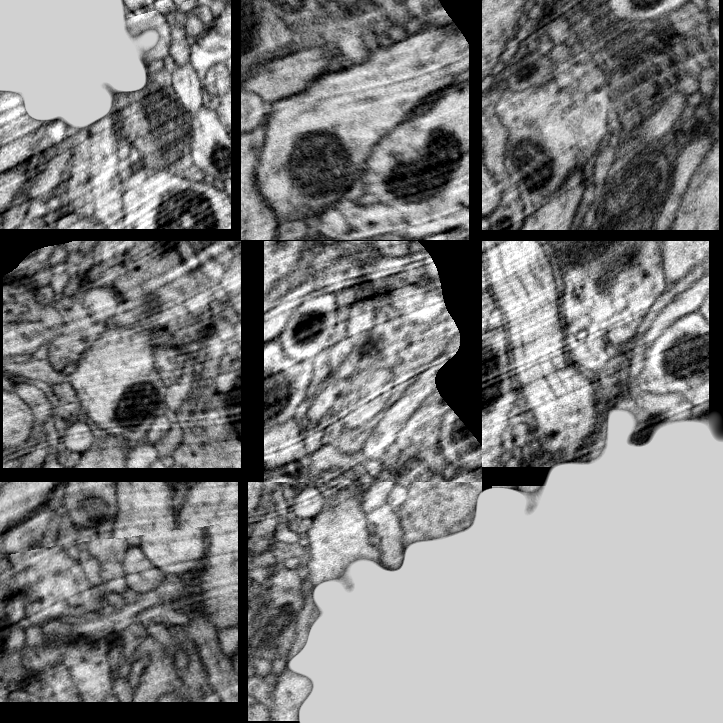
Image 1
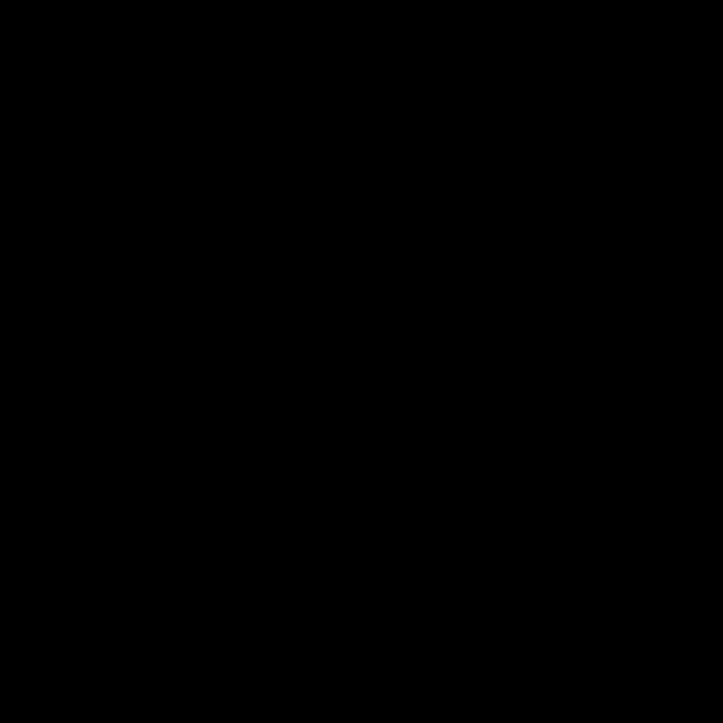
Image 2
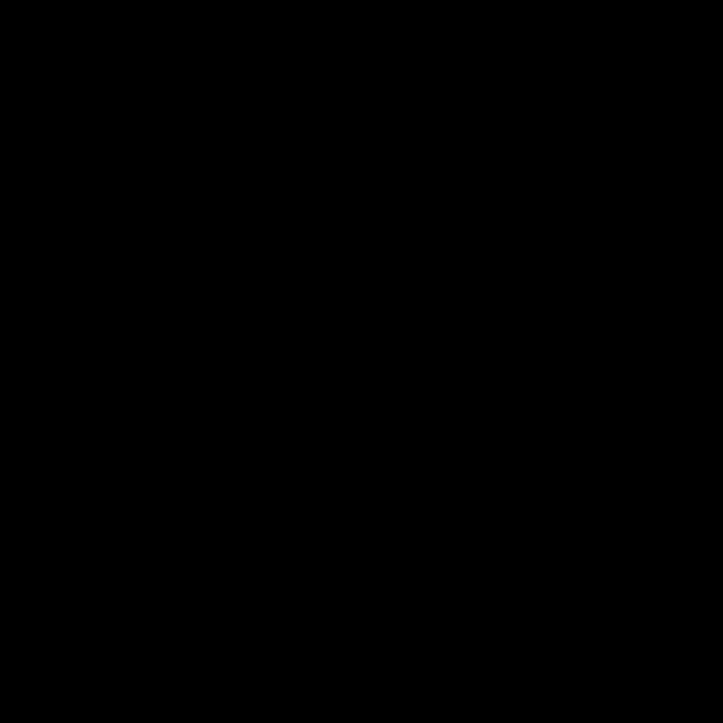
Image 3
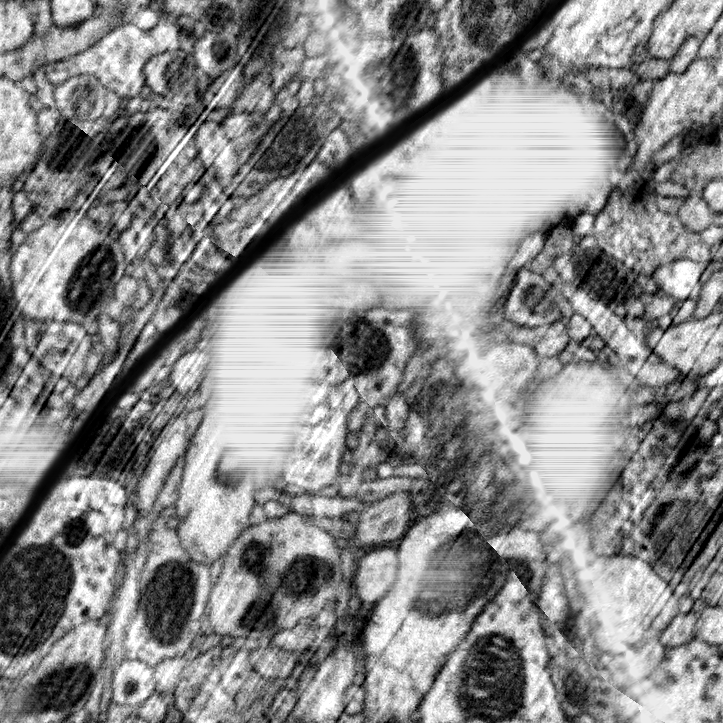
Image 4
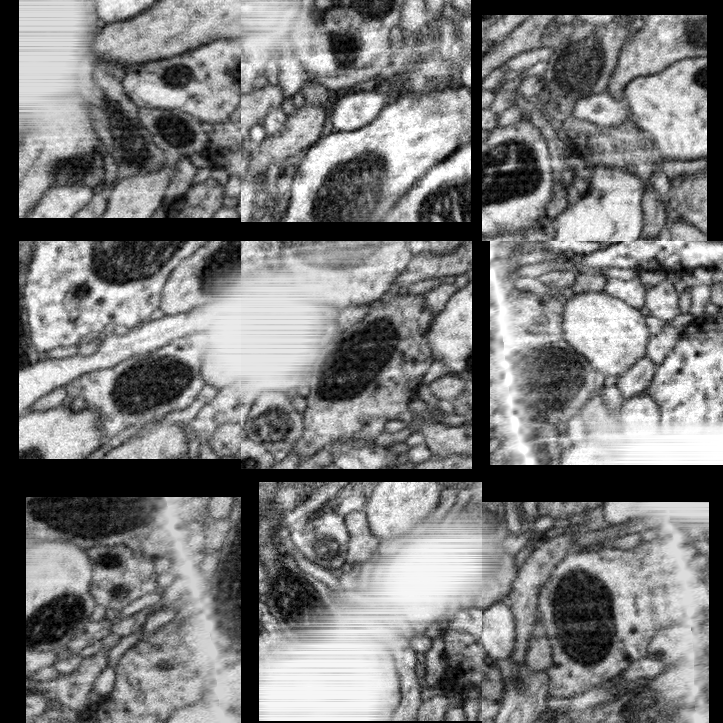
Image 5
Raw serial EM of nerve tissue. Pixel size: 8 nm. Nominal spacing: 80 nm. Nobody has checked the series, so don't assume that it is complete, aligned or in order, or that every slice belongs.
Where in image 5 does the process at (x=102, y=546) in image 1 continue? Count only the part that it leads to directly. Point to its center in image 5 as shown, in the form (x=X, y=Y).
(x=363, y=546)

